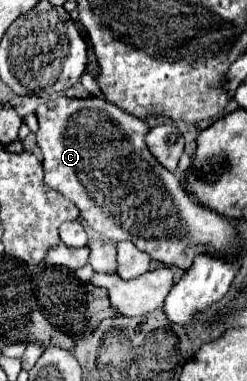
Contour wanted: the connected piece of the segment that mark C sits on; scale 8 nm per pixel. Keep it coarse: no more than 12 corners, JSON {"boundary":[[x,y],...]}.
{"boundary":[[97,96],[41,104],[45,186],[95,232],[191,266],[229,220]]}

